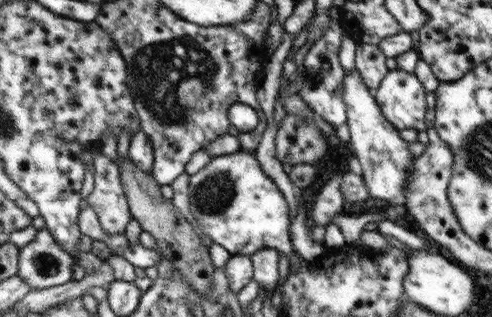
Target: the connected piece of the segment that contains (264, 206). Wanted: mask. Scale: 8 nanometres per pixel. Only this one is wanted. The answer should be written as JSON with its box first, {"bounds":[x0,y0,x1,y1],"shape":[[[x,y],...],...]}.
{"bounds":[187,150,292,260],"shape":[[[238,150],[236,153],[220,155],[189,177],[190,214],[187,218],[198,223],[210,237],[212,243],[221,245],[234,255],[254,255],[264,247],[277,249],[290,260],[292,245],[290,245],[290,209],[274,181],[262,171],[254,153]]]}

